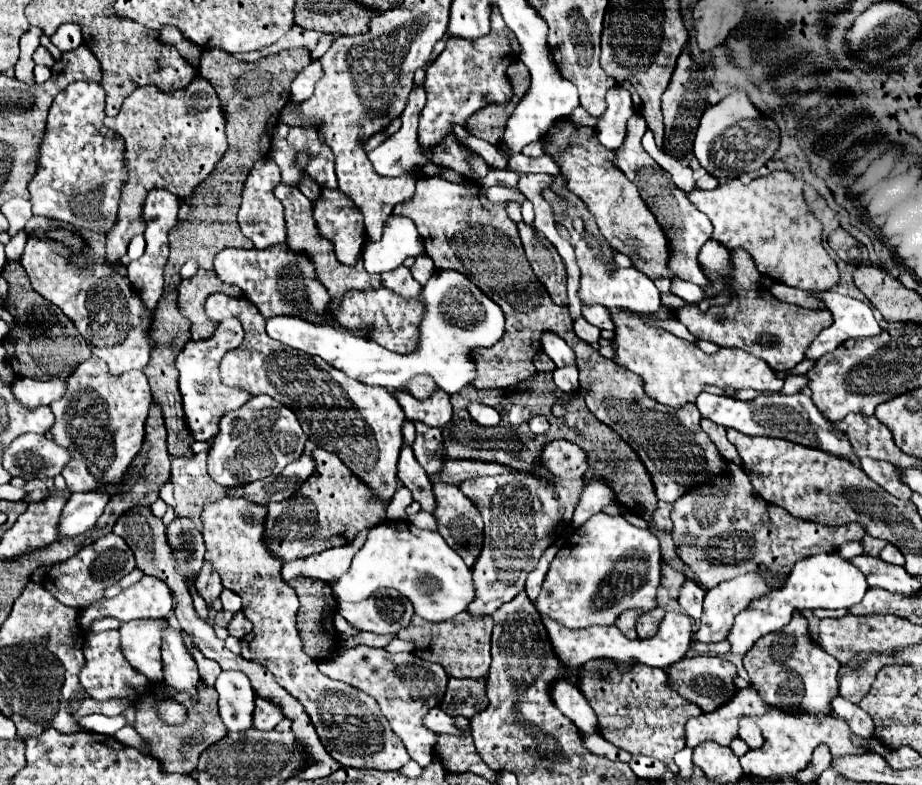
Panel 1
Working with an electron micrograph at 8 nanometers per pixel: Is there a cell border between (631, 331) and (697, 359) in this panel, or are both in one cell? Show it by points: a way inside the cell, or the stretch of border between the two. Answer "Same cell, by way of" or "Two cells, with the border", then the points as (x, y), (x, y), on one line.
Same cell, by way of (658, 357)

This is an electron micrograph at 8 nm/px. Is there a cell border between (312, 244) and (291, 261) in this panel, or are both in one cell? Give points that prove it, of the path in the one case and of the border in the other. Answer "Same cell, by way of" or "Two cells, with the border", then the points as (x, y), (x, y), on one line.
Two cells, with the border (286, 243), (295, 252), (304, 253), (306, 257), (310, 258), (310, 261), (313, 261), (318, 281), (325, 285), (330, 297), (333, 298)

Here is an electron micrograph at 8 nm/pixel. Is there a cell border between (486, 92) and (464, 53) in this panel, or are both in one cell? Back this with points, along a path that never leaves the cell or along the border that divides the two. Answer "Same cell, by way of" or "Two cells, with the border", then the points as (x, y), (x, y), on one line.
Same cell, by way of (470, 67)

